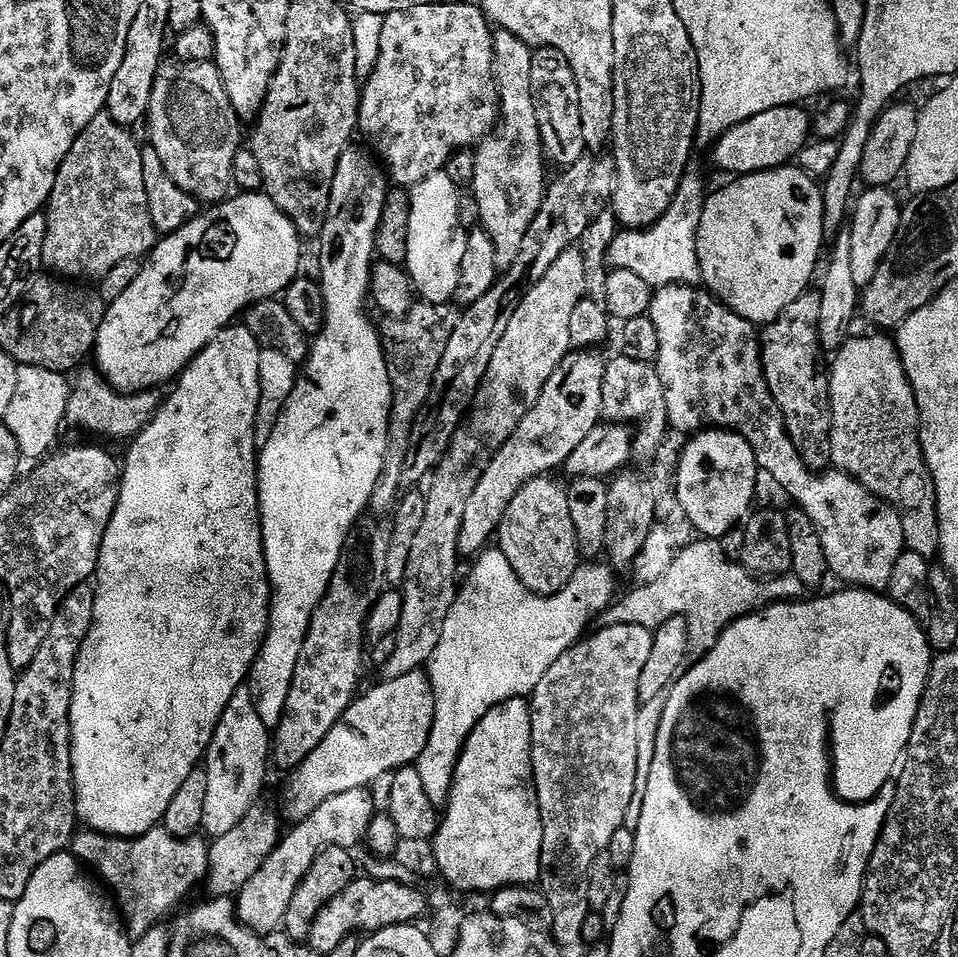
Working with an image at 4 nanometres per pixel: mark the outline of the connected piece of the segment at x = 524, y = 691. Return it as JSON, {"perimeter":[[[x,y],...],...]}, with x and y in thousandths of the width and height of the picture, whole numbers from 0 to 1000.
{"perimeter":[[[521,572],[506,573],[496,582],[494,589],[497,590],[494,591],[489,607],[479,611],[476,627],[461,654],[457,675],[445,694],[445,705],[453,725],[453,754],[449,771],[432,801],[436,813],[441,813],[441,821],[449,838],[456,842],[467,841],[468,834],[472,831],[480,785],[484,783],[485,775],[499,759],[499,754],[529,731],[554,728],[574,696],[578,696],[578,692],[582,692],[582,688],[591,684],[600,673],[606,672],[608,666],[615,659],[613,656],[616,656],[616,650],[638,634],[645,623],[643,606],[639,603],[640,595],[630,587],[606,588],[597,602],[597,607],[580,623],[562,623],[551,618],[541,600],[537,600],[528,579],[524,579]]]}

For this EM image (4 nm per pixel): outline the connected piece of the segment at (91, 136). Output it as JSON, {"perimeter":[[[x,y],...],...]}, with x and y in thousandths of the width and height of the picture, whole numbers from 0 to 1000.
{"perimeter":[[[102,120],[80,144],[61,178],[54,208],[48,214],[50,245],[47,247],[45,275],[54,279],[53,283],[68,294],[108,294],[127,274],[153,269],[165,254],[165,243],[157,228],[157,215],[152,207],[148,155],[142,152],[138,140],[135,135],[119,127],[116,121]]]}

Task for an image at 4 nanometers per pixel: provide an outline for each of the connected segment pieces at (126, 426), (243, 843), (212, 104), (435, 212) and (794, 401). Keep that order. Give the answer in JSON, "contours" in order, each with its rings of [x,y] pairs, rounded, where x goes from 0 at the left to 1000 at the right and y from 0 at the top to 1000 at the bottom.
{"contours":[[[[103,388],[88,390],[76,400],[73,420],[70,424],[69,441],[85,447],[88,451],[97,451],[100,456],[110,456],[113,460],[137,461],[145,456],[147,449],[163,435],[170,422],[170,413],[163,408],[144,411],[125,411],[104,392]]],[[[268,842],[240,867],[240,871],[232,871],[220,879],[217,887],[217,913],[215,928],[227,937],[241,937],[249,933],[251,929],[269,913],[273,901],[287,888],[294,877],[292,869],[292,857],[280,844]]],[[[172,65],[168,67],[163,78],[152,122],[152,131],[154,130],[156,136],[159,137],[157,154],[165,161],[171,175],[171,182],[187,196],[194,199],[204,209],[217,215],[224,215],[239,208],[244,196],[245,163],[253,158],[251,150],[253,126],[240,111],[230,74],[225,72],[224,66],[196,65],[188,70],[192,71],[183,71],[178,65]]],[[[465,179],[455,180],[449,186],[436,190],[428,197],[428,249],[424,283],[433,304],[444,309],[446,317],[460,320],[471,315],[478,303],[478,286],[482,282],[482,270],[486,266],[490,241],[479,231],[481,202],[467,185]]],[[[844,303],[830,313],[817,331],[805,340],[806,347],[795,359],[797,398],[818,439],[818,448],[847,493],[860,495],[868,484],[868,411],[866,393],[856,381],[856,306]]]]}

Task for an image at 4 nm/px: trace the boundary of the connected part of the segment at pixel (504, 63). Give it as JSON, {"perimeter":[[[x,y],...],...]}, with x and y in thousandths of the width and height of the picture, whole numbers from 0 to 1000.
{"perimeter":[[[519,32],[514,40],[522,123],[517,138],[496,156],[497,172],[491,201],[501,220],[501,234],[511,245],[523,281],[531,281],[545,263],[545,253],[567,213],[570,200],[570,160],[553,94],[556,51],[537,36]]]}

